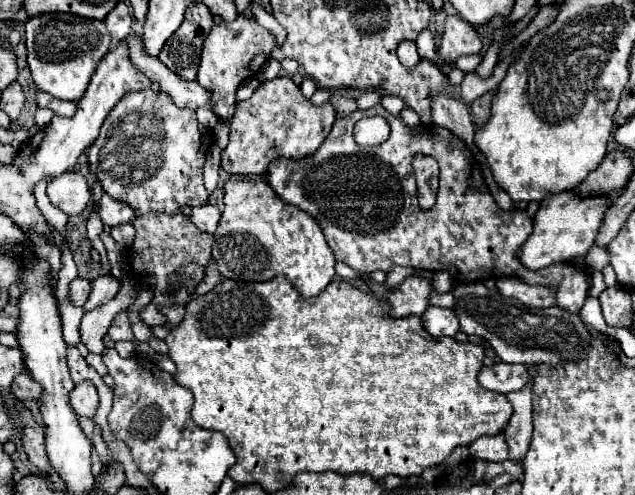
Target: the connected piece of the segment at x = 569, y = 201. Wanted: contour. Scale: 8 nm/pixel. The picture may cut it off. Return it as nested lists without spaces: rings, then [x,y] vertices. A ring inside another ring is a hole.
[[[571,191],[555,193],[541,201],[539,211],[533,217],[533,233],[519,247],[517,259],[523,267],[531,271],[539,271],[553,263],[567,263],[573,257],[585,257],[589,247],[595,243],[599,227],[603,223],[603,213],[609,207],[609,199],[605,195],[597,197],[577,197]]]

